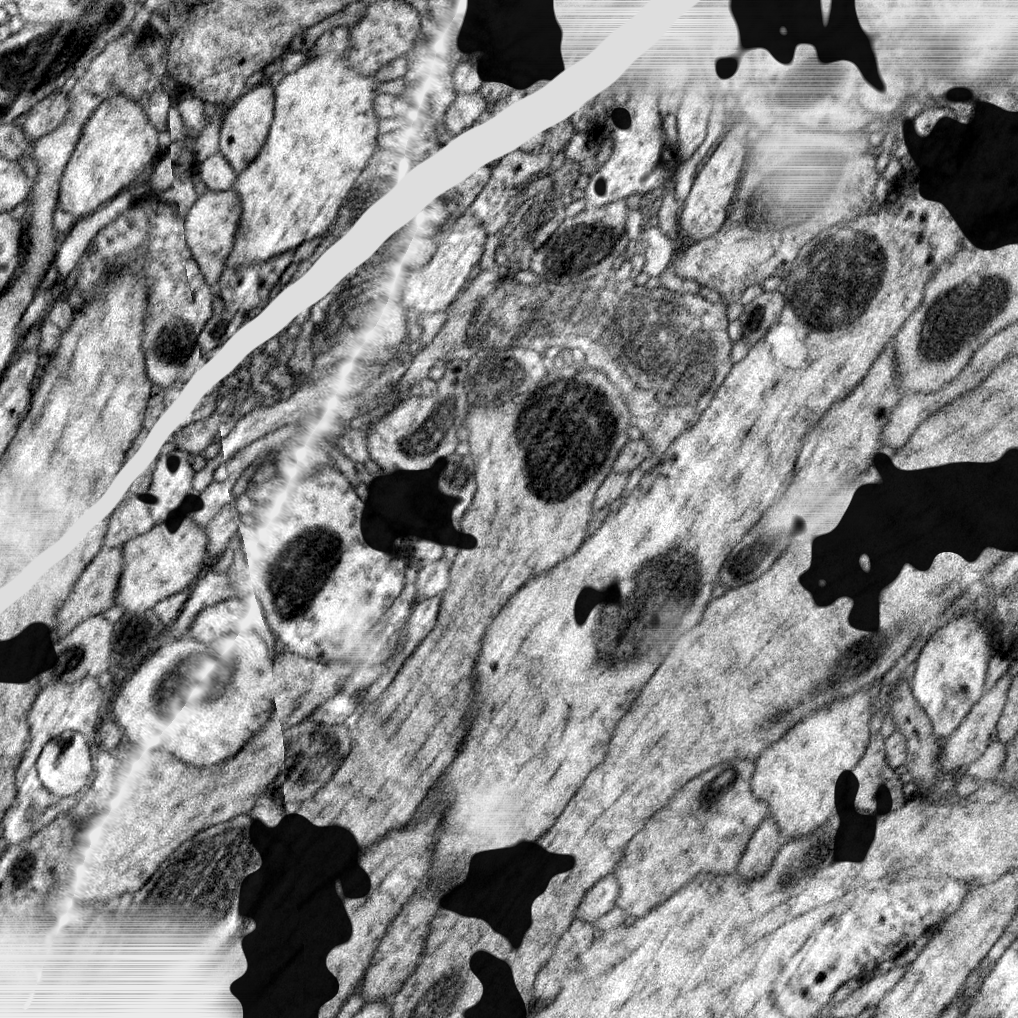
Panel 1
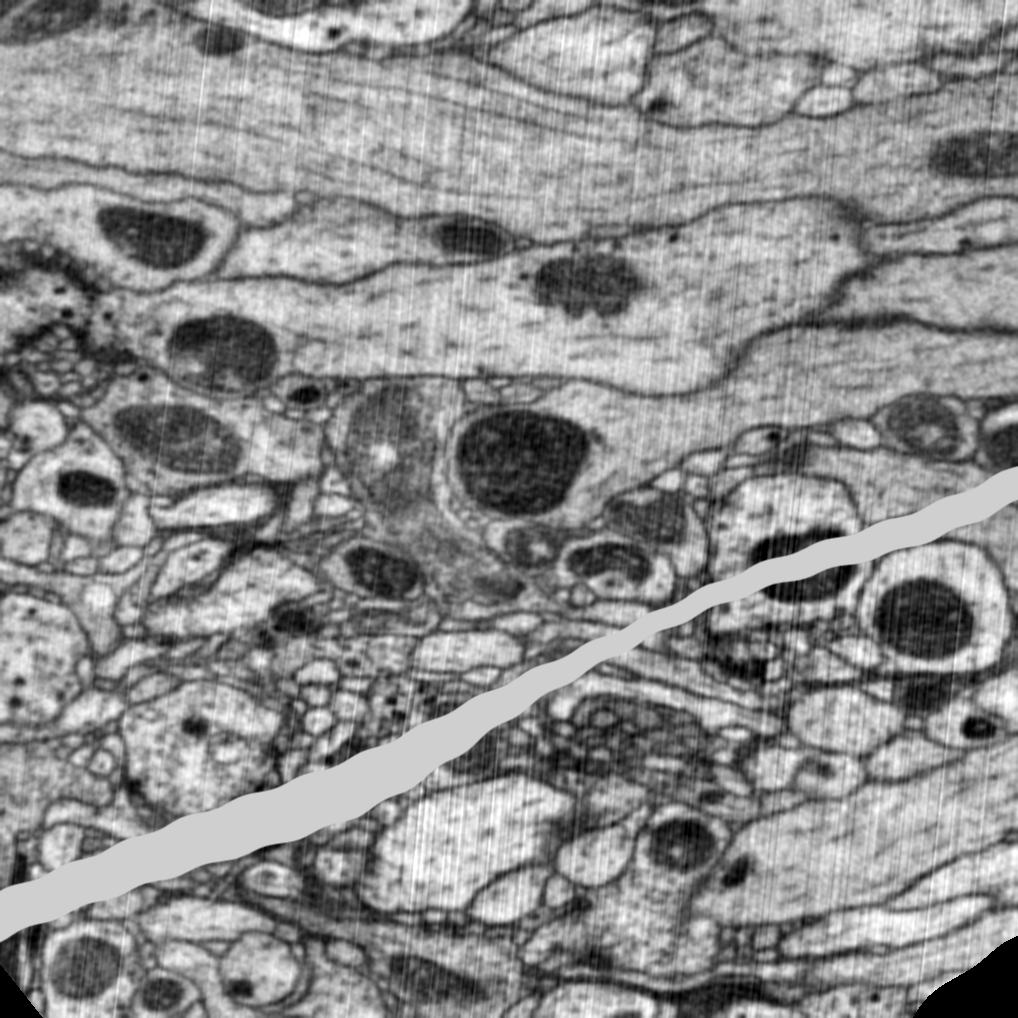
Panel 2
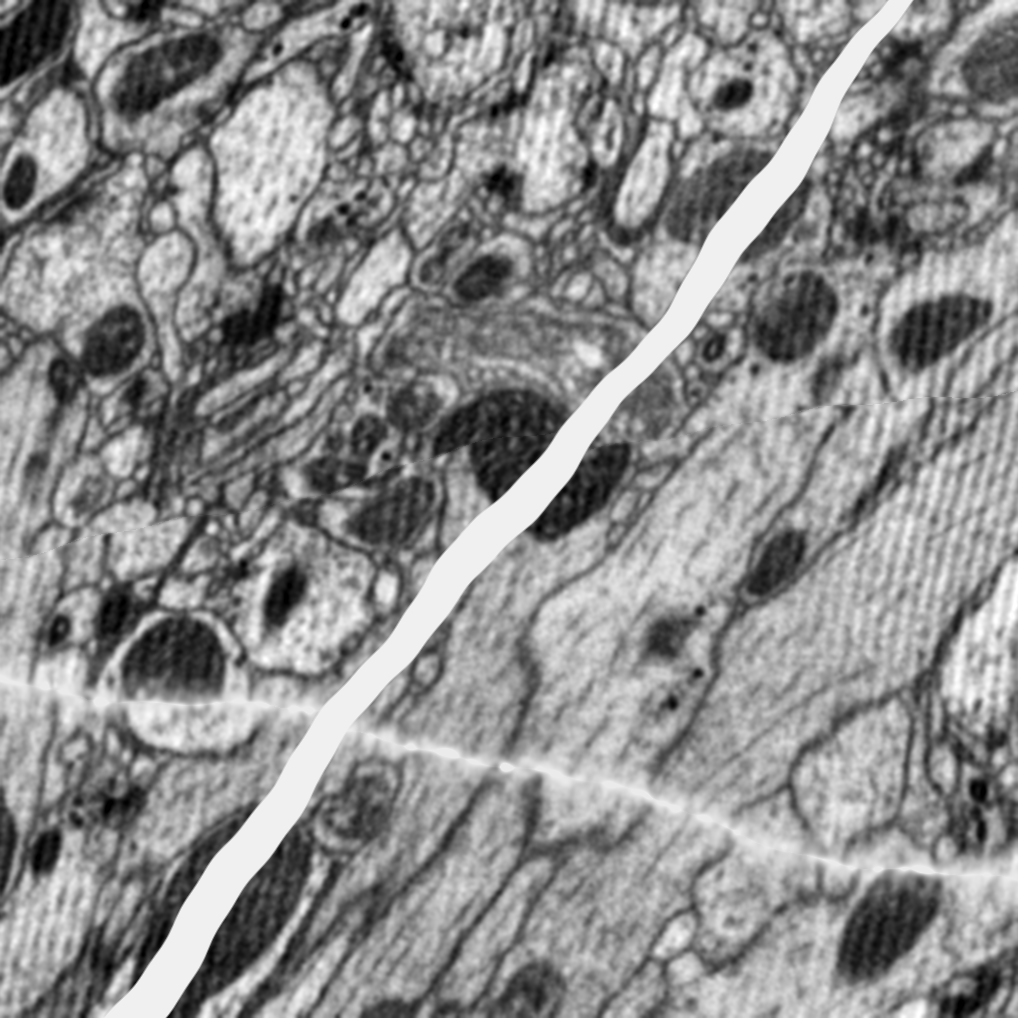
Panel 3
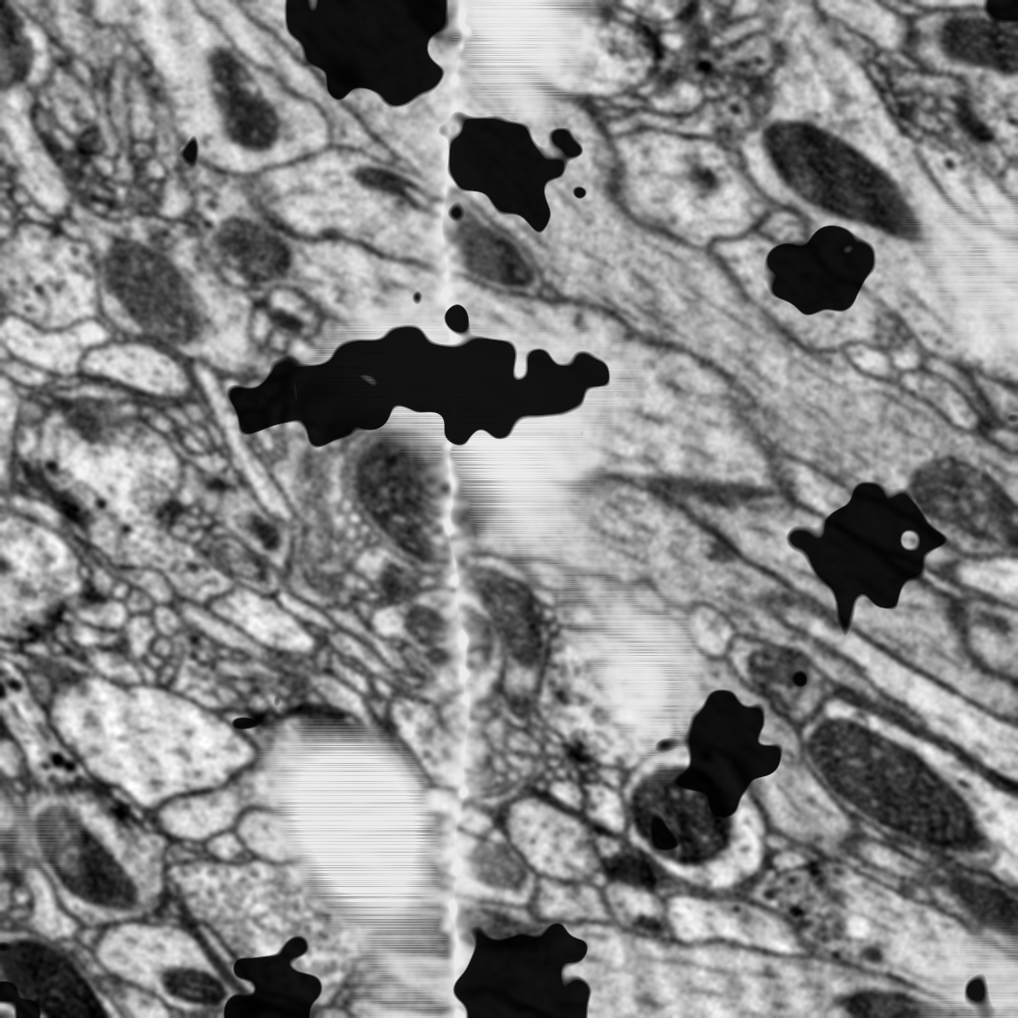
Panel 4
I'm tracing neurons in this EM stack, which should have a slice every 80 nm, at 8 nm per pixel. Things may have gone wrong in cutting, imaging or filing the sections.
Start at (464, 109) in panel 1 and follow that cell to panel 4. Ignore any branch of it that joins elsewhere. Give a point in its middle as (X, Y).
(141, 631)

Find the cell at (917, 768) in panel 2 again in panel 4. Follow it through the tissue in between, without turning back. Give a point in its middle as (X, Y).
(572, 902)

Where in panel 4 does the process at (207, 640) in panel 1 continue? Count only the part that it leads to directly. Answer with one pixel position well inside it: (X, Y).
(604, 809)

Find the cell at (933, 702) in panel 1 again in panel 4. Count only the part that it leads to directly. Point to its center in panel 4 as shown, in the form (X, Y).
(584, 53)

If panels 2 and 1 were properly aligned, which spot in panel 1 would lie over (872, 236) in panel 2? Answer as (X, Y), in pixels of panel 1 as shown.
(480, 842)

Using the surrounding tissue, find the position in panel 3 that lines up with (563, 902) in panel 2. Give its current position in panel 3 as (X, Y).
(149, 217)

